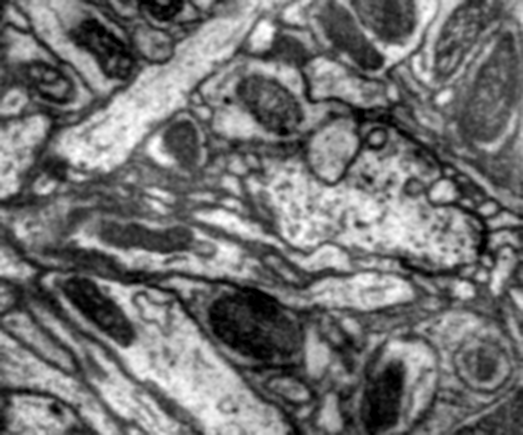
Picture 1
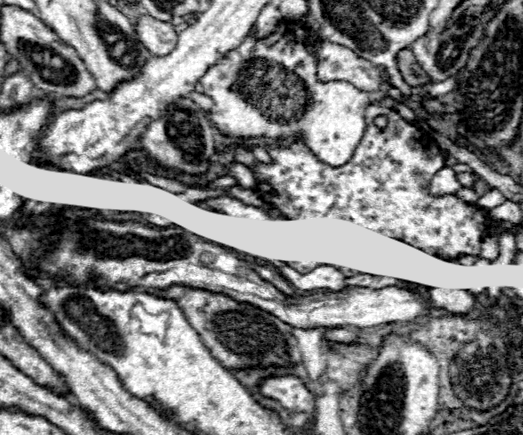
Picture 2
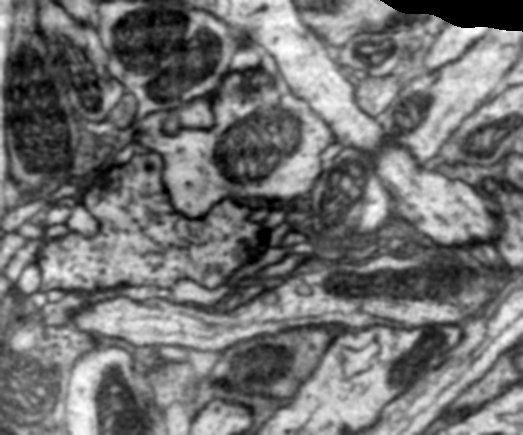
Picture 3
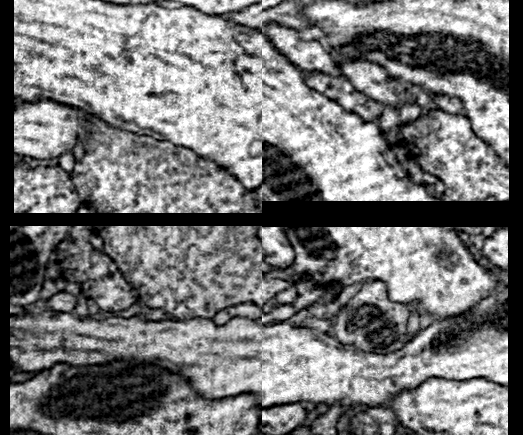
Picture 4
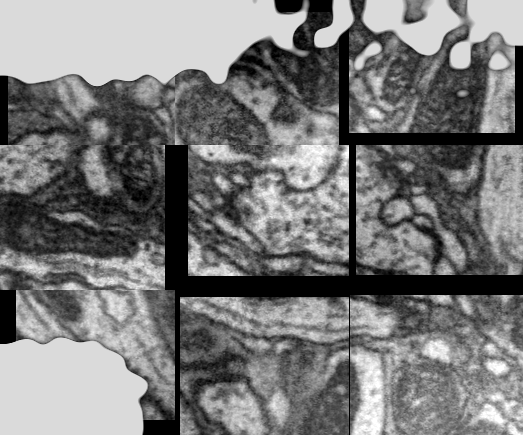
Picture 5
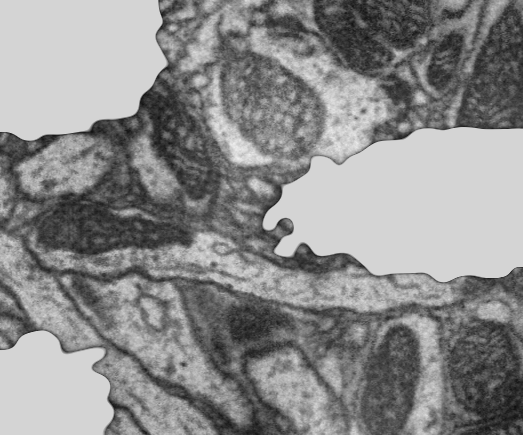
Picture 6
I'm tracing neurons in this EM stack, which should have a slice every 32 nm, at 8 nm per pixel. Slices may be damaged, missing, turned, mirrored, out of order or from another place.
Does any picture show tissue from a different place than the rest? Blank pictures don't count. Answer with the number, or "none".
4

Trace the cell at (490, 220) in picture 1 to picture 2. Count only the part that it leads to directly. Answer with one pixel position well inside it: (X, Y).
(511, 212)

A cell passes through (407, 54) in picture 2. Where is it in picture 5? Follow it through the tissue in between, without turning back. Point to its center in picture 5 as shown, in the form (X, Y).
(361, 94)

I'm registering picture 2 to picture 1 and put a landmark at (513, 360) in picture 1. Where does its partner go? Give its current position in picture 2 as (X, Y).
(510, 373)

